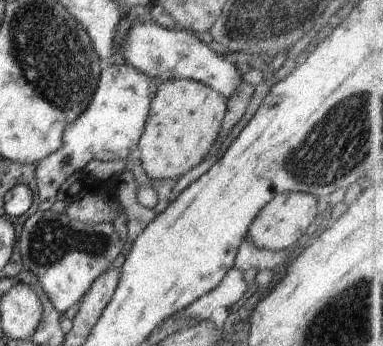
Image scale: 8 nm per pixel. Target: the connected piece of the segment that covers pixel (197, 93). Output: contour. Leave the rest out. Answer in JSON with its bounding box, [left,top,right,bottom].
[138,80,226,181]

